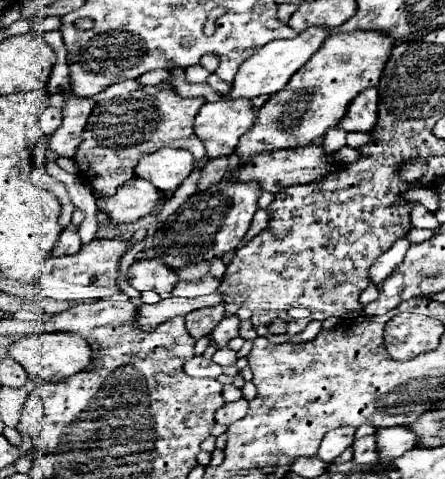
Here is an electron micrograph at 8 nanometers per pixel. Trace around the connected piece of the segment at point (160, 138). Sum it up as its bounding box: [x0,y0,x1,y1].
[74,82,206,196]

